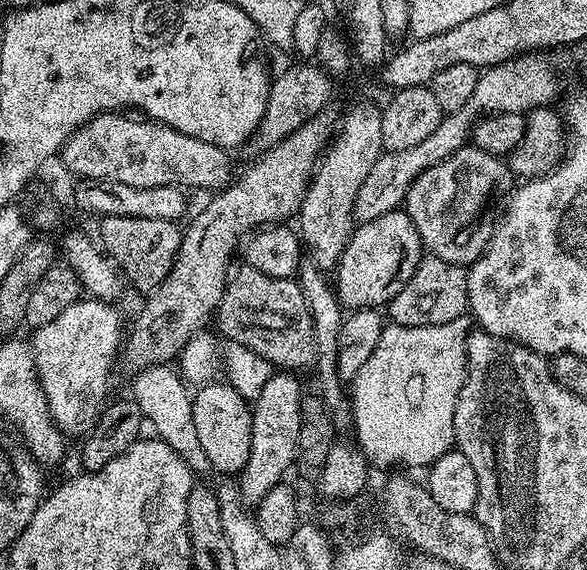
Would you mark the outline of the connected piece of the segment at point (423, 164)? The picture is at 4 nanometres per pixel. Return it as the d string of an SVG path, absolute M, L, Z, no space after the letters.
M523 52L508 62L486 67L473 88L473 96L469 96L469 100L465 100L457 109L444 113L441 124L437 124L437 128L433 128L433 132L425 136L421 144L380 154L377 164L369 168L369 176L365 176L361 192L357 192L356 223L377 220L377 216L385 216L385 212L400 209L407 201L413 180L417 180L421 172L433 168L433 164L441 164L441 160L468 145L472 129L480 118L501 112L526 115L528 110L538 106L551 106L559 94L559 78L550 60L543 57L547 56L539 52Z

